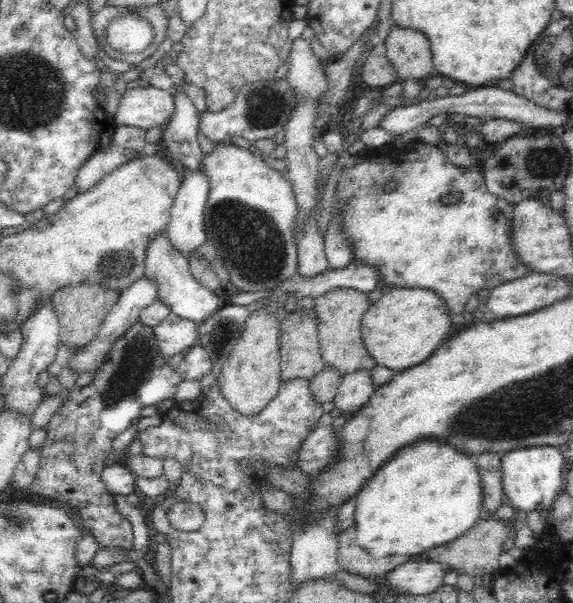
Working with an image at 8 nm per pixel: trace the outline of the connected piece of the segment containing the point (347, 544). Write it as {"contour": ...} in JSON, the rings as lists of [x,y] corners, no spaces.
{"contour":[[[356,525],[348,526],[339,535],[338,562],[344,570],[369,578],[381,579],[403,562],[414,559],[409,554],[388,554],[382,558],[376,558],[369,550],[355,544]]]}

